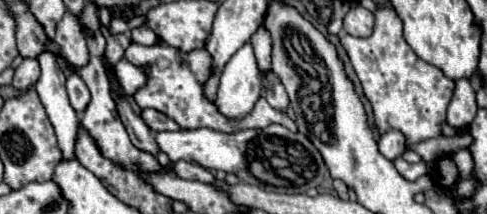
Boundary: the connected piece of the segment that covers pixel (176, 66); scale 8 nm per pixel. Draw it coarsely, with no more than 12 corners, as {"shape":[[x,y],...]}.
{"shape":[[129,43],[125,59],[147,67],[133,95],[183,129],[231,133],[295,123],[263,97],[241,121],[203,97],[205,49]]}

